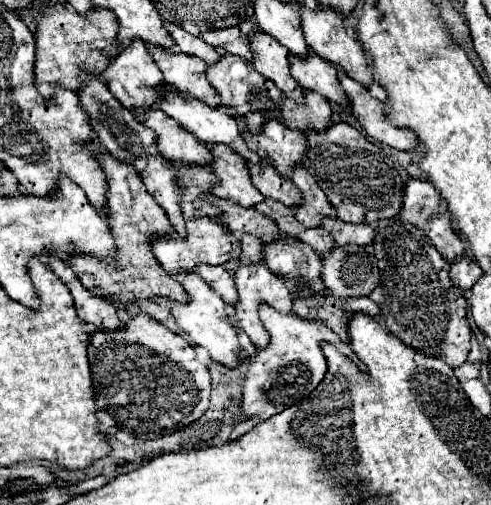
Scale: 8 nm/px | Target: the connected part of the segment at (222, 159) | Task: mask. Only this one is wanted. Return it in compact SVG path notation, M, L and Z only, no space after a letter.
M208 145L208 147L210 153L214 155L214 163L210 163L210 169L220 181L210 191L216 197L228 199L242 207L252 207L260 203L264 195L258 193L256 187L250 183L250 175L246 171L244 159L240 155L234 155L230 147L222 147L222 145Z

